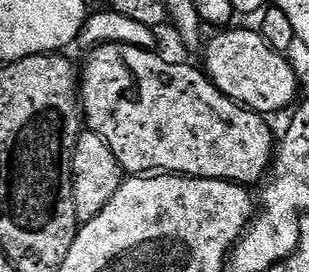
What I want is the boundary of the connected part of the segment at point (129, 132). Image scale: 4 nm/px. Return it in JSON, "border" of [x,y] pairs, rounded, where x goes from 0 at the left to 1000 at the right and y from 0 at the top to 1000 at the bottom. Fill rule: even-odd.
{"border":[[[317,165],[272,224],[252,268],[252,353],[265,375],[265,430],[350,529],[405,640],[566,636],[602,651],[663,651],[748,665],[793,688],[851,654],[887,588],[887,504],[858,434],[822,401],[793,401],[728,357],[644,250],[566,239],[515,210],[492,180],[417,165]]]}

